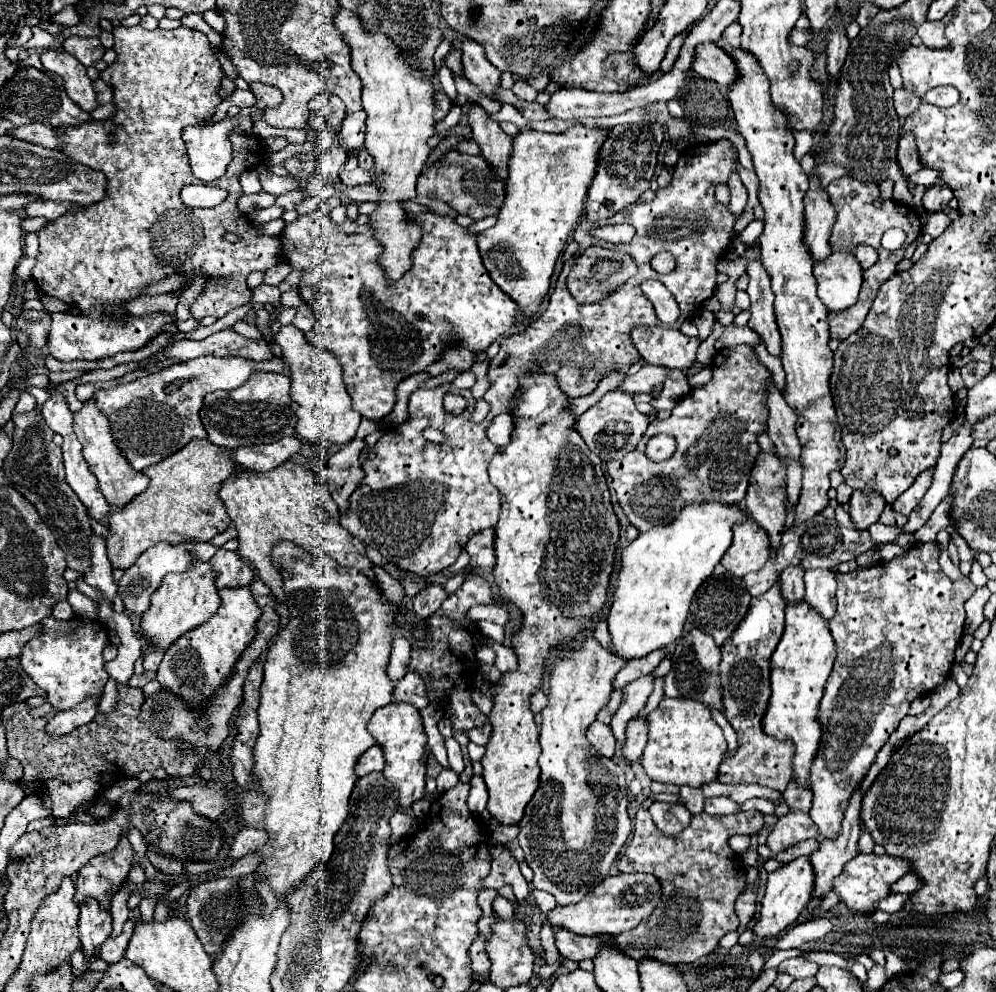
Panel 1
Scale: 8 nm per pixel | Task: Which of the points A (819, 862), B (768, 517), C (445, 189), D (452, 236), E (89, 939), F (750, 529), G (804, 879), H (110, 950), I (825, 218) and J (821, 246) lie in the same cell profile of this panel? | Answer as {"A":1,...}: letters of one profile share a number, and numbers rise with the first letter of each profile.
{"A":1,"B":2,"C":3,"D":4,"E":5,"F":6,"G":7,"H":8,"I":9,"J":9}

